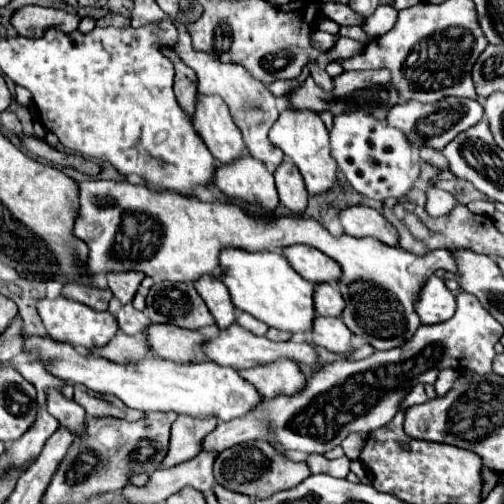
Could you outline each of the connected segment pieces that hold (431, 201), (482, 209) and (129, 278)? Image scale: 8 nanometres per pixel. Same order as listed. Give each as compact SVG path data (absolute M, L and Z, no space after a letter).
M429 185L425 189L425 195L427 195L427 203L425 203L425 211L433 217L439 217L439 215L447 215L455 205L455 197L443 189L439 189L437 185Z
M471 201L467 207L473 213L483 213L483 215L489 215L489 217L493 217L493 213L495 213L495 205L491 201Z
M119 271L119 273L107 273L107 281L109 281L109 289L113 291L113 295L125 305L133 299L133 295L137 293L139 283L143 281L143 273L141 271Z

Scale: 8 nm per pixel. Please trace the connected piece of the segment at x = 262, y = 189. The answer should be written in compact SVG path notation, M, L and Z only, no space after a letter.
M249 155L243 161L235 161L235 165L219 165L215 185L227 199L251 203L261 207L265 213L273 213L279 207L273 173Z

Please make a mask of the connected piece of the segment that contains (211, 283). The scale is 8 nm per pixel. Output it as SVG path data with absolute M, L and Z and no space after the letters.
M203 277L203 281L195 281L195 289L203 297L219 329L227 329L235 323L235 305L231 303L227 287L217 277Z

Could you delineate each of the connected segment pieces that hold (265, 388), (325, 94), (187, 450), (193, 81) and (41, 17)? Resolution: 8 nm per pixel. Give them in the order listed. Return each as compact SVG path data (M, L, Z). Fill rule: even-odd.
M275 361L275 365L259 365L259 369L243 369L239 375L255 385L265 399L273 399L277 395L295 395L307 385L307 377L293 361Z
M343 71L341 75L333 77L333 89L325 91L311 77L307 77L305 83L301 83L289 95L285 95L285 101L291 109L309 109L313 113L331 111L331 115L335 115L335 117L347 109L359 109L369 115L375 115L377 109L387 111L387 109L391 109L391 105L399 103L399 97L391 89L389 79L391 77L387 77L385 71Z
M179 415L171 427L169 451L161 461L161 467L175 467L187 459L193 459L201 451L199 441L203 441L203 437L215 429L215 423L217 421Z
M163 47L161 51L175 65L175 97L177 97L179 105L191 115L195 111L195 103L197 103L197 75L193 69L183 65L171 49Z
M25 5L17 9L11 17L11 25L21 37L27 39L39 39L43 33L51 27L61 29L63 33L73 33L79 25L79 17L59 11L59 9L47 9L37 5Z

